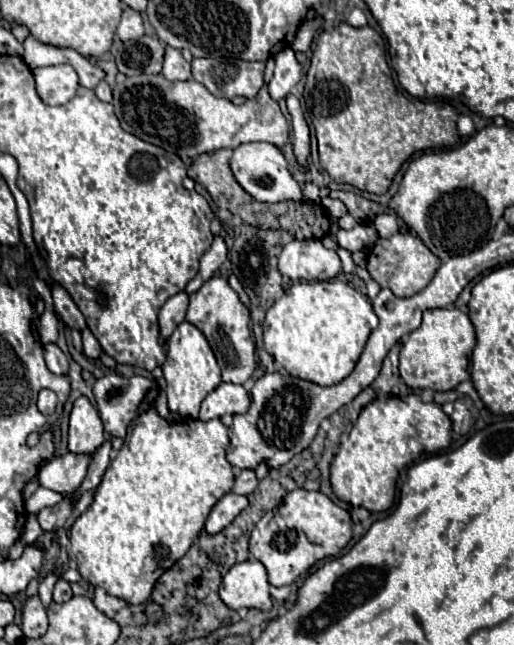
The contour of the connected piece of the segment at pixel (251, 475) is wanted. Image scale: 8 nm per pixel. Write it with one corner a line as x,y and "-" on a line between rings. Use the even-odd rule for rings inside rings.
244,469
236,477
234,487
232,487
232,493
236,493
236,495
250,495
256,489
256,485
258,485
256,473
250,471
250,469

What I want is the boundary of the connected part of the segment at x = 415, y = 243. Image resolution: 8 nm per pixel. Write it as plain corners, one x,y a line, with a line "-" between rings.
396,233
390,239
378,239
368,253
368,273
374,281
380,283
380,287
392,289
396,297
412,297
414,293
422,291
432,281
438,267
438,257
418,237
412,237
410,233

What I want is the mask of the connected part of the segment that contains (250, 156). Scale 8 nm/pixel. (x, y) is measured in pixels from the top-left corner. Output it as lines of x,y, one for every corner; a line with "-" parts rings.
244,143
236,147
230,159
230,169
236,181
240,183
240,187
246,193
250,193
256,201
276,203
276,201
286,201
286,199
292,199
292,201
302,199
302,187
290,175
282,151
270,143

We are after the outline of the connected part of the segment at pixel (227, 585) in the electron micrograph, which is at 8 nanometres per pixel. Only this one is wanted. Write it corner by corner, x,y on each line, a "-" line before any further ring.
244,561
244,563
236,563
222,579
222,587
220,587
220,599
224,601
224,605
228,609
240,609
240,607
254,607
254,609
262,609
268,611
272,607
272,599
270,599
270,583
266,579
266,569
260,561

